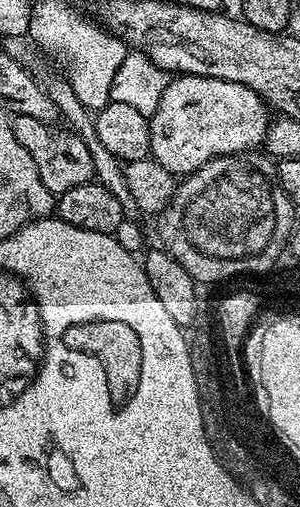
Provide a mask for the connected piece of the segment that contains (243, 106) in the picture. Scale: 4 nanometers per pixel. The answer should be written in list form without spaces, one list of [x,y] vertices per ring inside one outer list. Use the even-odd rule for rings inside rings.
[[[178,75],[167,84],[160,99],[160,107],[150,118],[150,157],[160,167],[175,175],[195,173],[204,163],[233,153],[249,153],[257,150],[266,140],[266,132],[272,122],[272,113],[256,91],[244,87],[244,83],[232,83],[211,77]]]

